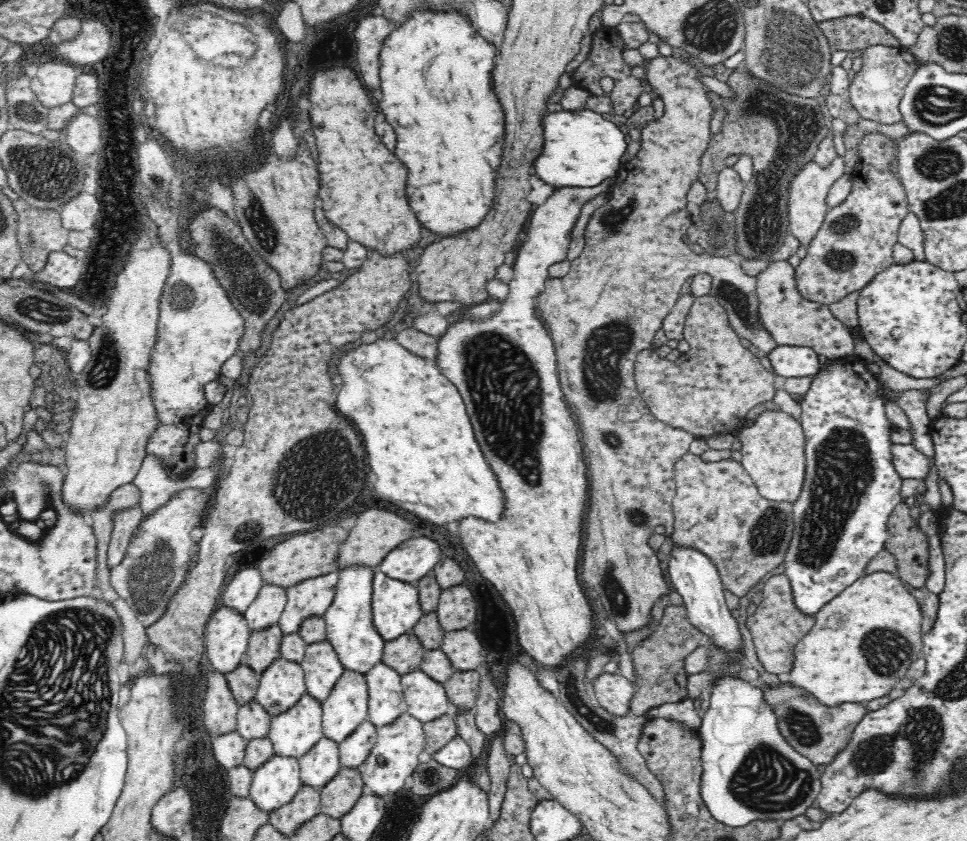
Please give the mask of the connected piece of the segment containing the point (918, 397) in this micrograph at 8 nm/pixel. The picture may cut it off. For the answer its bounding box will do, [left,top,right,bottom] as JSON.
[884,387,933,460]

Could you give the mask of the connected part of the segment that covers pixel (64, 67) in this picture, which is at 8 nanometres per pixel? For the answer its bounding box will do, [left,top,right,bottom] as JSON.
[30,62,79,109]

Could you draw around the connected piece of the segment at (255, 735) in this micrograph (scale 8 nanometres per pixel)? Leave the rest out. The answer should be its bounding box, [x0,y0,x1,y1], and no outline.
[236,699,271,741]

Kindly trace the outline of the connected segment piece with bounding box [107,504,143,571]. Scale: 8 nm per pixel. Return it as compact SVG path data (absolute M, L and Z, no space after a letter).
M138 504L126 509L120 509L111 523L113 530L111 534L111 544L107 551L108 570L112 571L126 557L129 550L130 536L136 530L143 512Z

